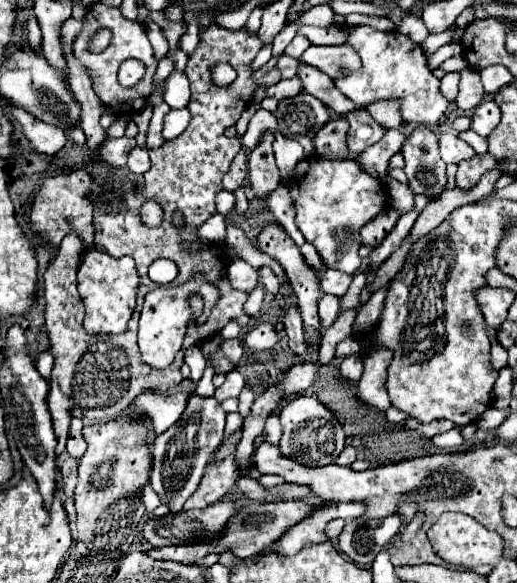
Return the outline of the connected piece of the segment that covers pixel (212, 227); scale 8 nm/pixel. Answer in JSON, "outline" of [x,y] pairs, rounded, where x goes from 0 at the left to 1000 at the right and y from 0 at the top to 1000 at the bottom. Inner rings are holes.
{"outline":[[[416,367],[393,388],[385,388],[381,398],[385,398],[385,408],[393,408],[400,415],[424,415],[427,419],[435,412],[435,370]]]}

